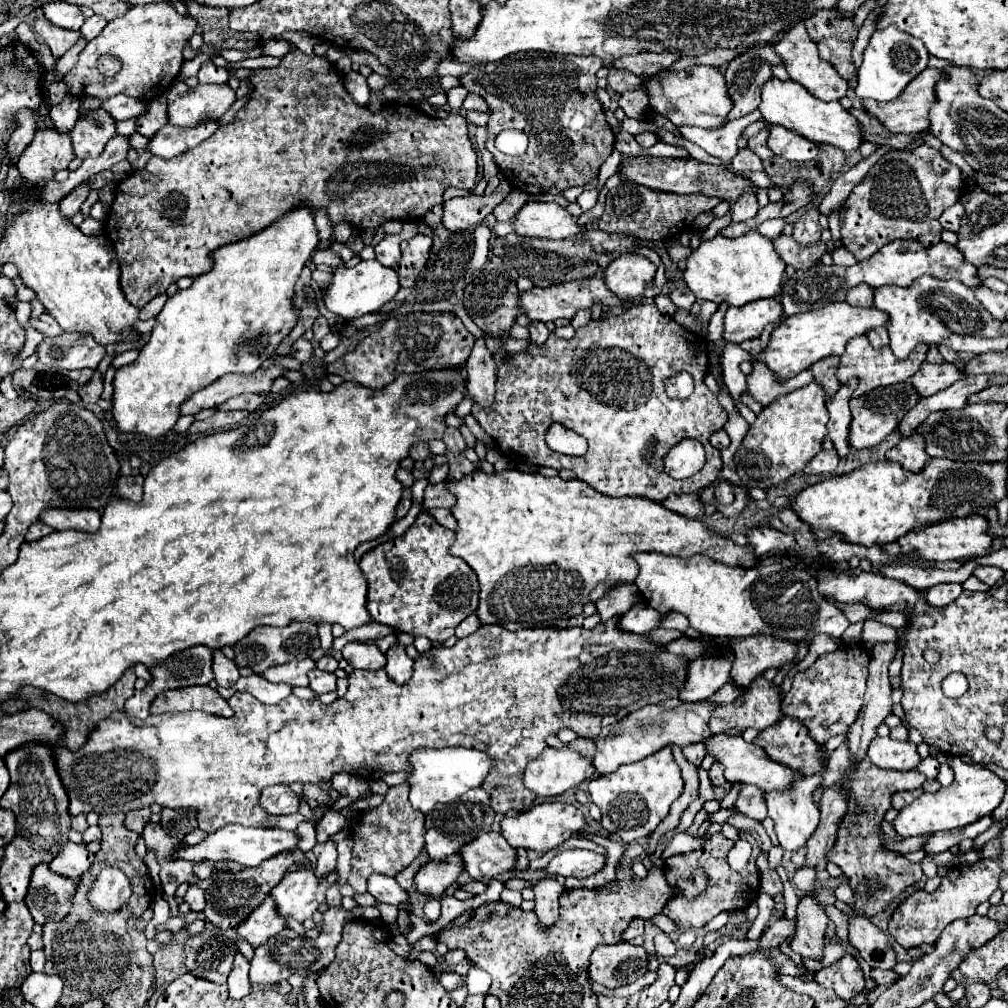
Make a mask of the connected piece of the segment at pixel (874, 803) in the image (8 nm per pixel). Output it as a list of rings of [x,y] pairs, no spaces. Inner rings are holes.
[[[866,757],[854,773],[850,773],[850,789],[848,789],[848,813],[840,823],[838,839],[832,851],[828,853],[828,861],[842,867],[844,875],[854,889],[854,905],[852,911],[860,917],[874,917],[882,913],[902,891],[920,883],[922,865],[904,859],[902,855],[892,855],[892,851],[884,851],[880,847],[880,823],[884,813],[890,809],[890,799],[896,791],[912,791],[918,789],[926,781],[926,775],[918,769],[912,771],[886,771]]]

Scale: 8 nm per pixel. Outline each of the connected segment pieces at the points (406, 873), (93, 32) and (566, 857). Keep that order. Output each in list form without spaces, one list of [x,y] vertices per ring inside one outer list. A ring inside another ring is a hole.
[[[422,849],[420,857],[418,857],[414,863],[410,863],[410,867],[406,867],[400,875],[396,875],[396,881],[400,883],[400,887],[402,887],[402,889],[412,887],[412,885],[414,885],[414,875],[416,875],[416,873],[420,871],[420,867],[424,867],[424,863],[428,863],[428,861],[430,861],[430,857],[428,857],[426,849]]]
[[[92,15],[90,19],[86,19],[86,23],[82,25],[82,35],[86,37],[86,41],[90,41],[90,39],[94,39],[94,37],[98,37],[98,33],[104,29],[104,25],[106,25],[106,19],[104,17],[100,17],[100,15]]]
[[[572,849],[572,851],[562,851],[558,853],[548,865],[546,871],[550,875],[562,875],[562,877],[590,877],[596,871],[604,867],[606,859],[594,851],[584,851],[584,849]]]

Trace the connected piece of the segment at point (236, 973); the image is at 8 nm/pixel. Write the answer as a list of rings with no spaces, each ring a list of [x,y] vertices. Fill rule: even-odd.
[[[242,953],[236,955],[234,969],[232,969],[230,977],[228,977],[228,989],[230,989],[232,999],[242,999],[242,997],[246,997],[250,993],[252,987],[250,987],[250,979],[248,979],[248,969],[250,969],[250,965],[242,957]]]

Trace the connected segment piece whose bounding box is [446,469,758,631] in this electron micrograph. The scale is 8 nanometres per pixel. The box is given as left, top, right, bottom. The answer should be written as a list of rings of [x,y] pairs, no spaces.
[[[476,469],[462,479],[448,479],[446,487],[456,497],[456,505],[450,507],[450,513],[458,523],[458,529],[454,531],[456,541],[448,551],[454,557],[464,559],[478,575],[480,605],[476,613],[486,621],[483,625],[500,623],[506,629],[516,631],[520,627],[528,627],[526,621],[530,621],[530,627],[558,627],[562,619],[580,615],[588,601],[598,601],[616,583],[634,583],[638,575],[636,561],[630,557],[634,551],[654,551],[684,559],[708,555],[724,565],[758,565],[758,559],[748,545],[734,545],[730,539],[710,531],[698,519],[672,513],[650,499],[608,497],[578,479],[566,481],[558,475],[544,477],[542,473],[516,469],[488,475]]]

